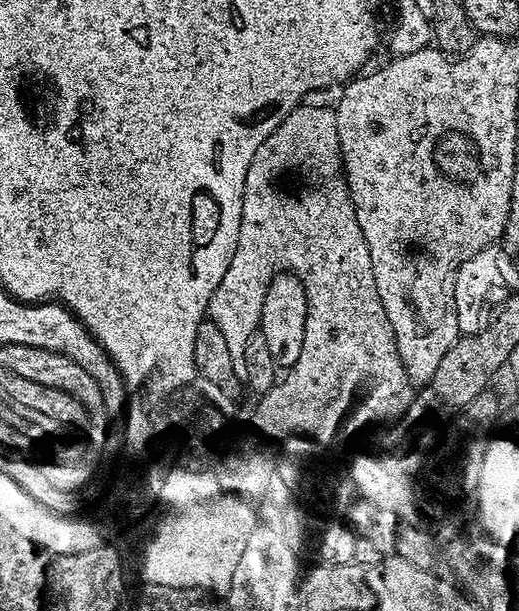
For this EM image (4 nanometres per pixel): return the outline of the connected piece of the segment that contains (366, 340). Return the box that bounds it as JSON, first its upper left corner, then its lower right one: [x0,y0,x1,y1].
[207,103,413,446]

